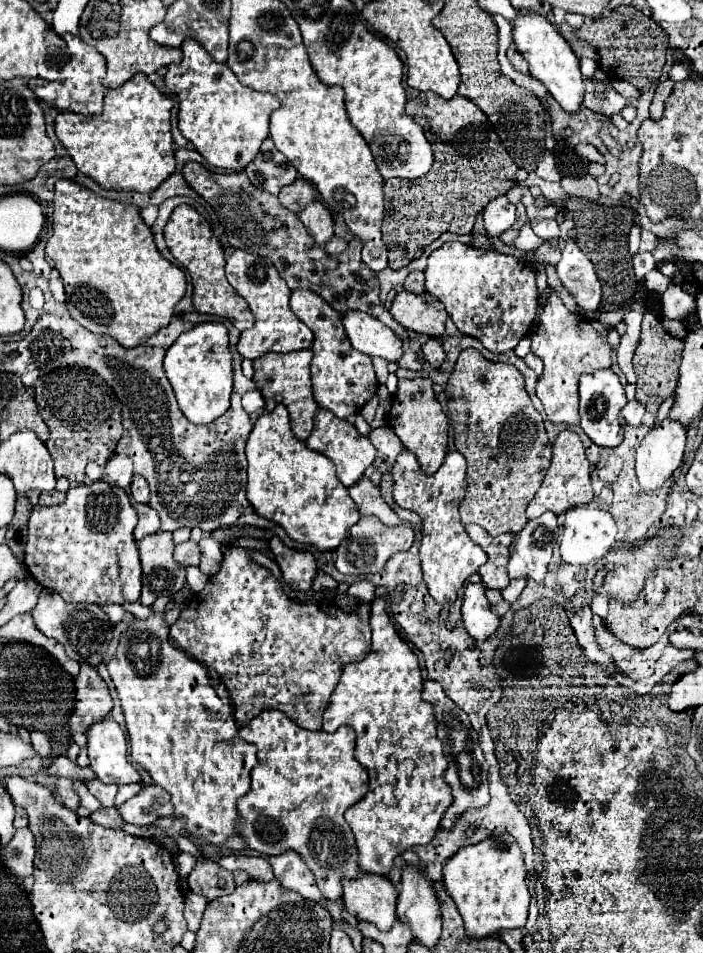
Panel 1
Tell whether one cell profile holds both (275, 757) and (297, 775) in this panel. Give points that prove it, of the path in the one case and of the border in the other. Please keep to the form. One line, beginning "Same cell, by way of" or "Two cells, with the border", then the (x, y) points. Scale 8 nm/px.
Same cell, by way of (286, 769)

